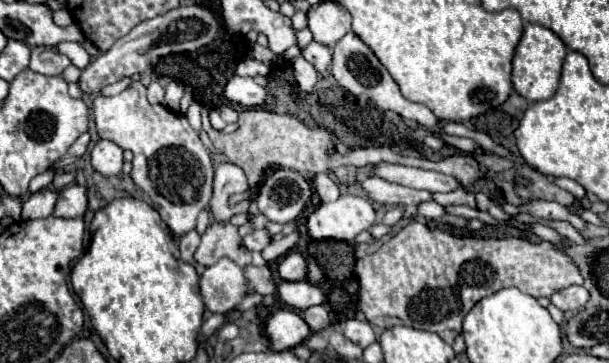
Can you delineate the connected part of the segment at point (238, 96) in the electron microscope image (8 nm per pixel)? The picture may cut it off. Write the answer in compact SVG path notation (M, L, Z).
M232 76L226 84L224 94L232 104L240 104L244 108L262 106L266 100L266 90L258 86L252 78L242 78L242 76Z

